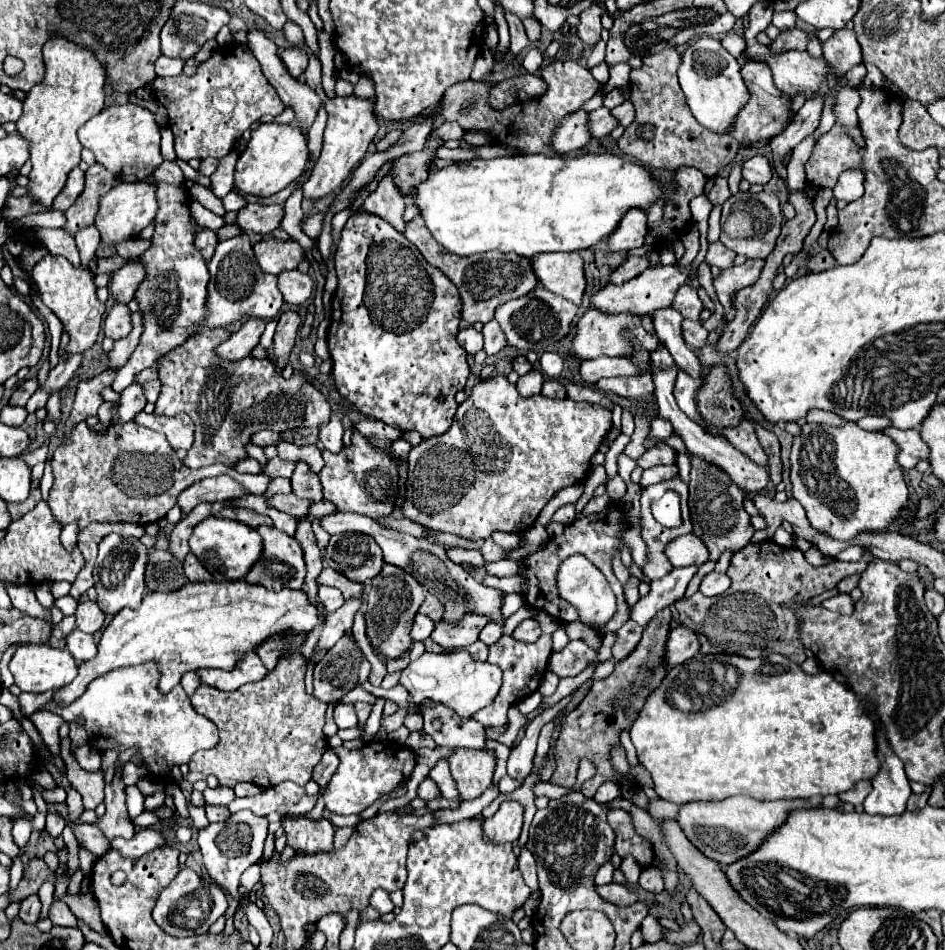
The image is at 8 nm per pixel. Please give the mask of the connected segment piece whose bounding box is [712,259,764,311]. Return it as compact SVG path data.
M748 259L744 265L734 265L730 269L724 269L718 277L714 277L712 283L714 283L716 295L720 303L726 307L726 311L730 305L730 295L746 285L752 285L760 275L762 265L764 265L762 259Z

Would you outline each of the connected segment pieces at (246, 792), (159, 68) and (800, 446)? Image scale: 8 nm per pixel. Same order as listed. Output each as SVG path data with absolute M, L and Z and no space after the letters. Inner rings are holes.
M240 782L236 785L234 791L237 797L246 797L257 795L262 789L252 783Z
M158 57L156 61L156 75L158 77L168 77L168 75L178 75L182 73L184 63L178 59L168 59L168 57Z
M806 423L802 427L802 433L794 437L792 455L790 455L790 479L792 479L792 495L802 503L806 509L806 517L810 525L842 543L854 541L860 533L870 531L886 531L892 527L900 511L906 507L908 501L908 487L904 483L902 467L896 463L896 445L890 441L890 437L878 433L878 431L864 431L856 427L856 423L846 423L844 427L826 427L816 423Z

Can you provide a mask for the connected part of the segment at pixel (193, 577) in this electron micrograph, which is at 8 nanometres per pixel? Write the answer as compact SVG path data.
M188 553L186 559L184 559L184 573L186 573L186 577L190 581L198 581L198 583L212 579L212 575L206 573L206 569L202 567L202 563L192 553Z

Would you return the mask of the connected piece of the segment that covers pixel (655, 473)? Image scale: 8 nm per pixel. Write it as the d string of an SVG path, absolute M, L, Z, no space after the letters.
M657 465L646 469L642 473L642 479L640 479L640 487L648 487L648 485L656 485L656 483L662 483L662 481L670 481L674 477L678 477L679 469L677 465Z

